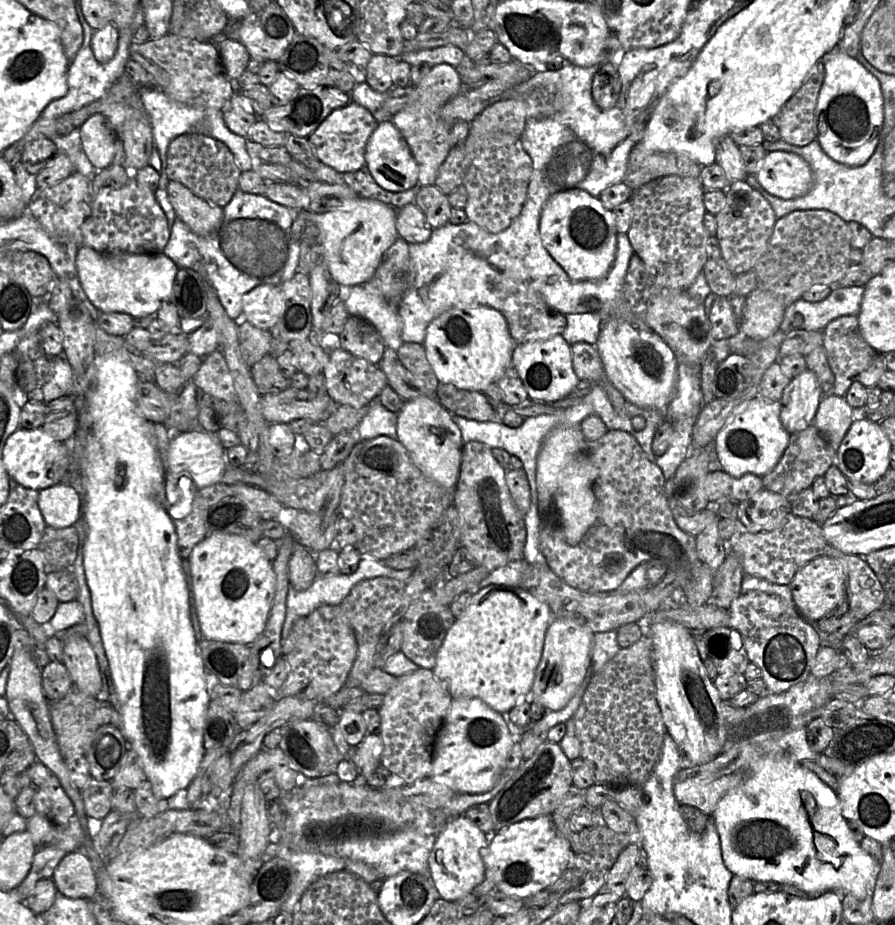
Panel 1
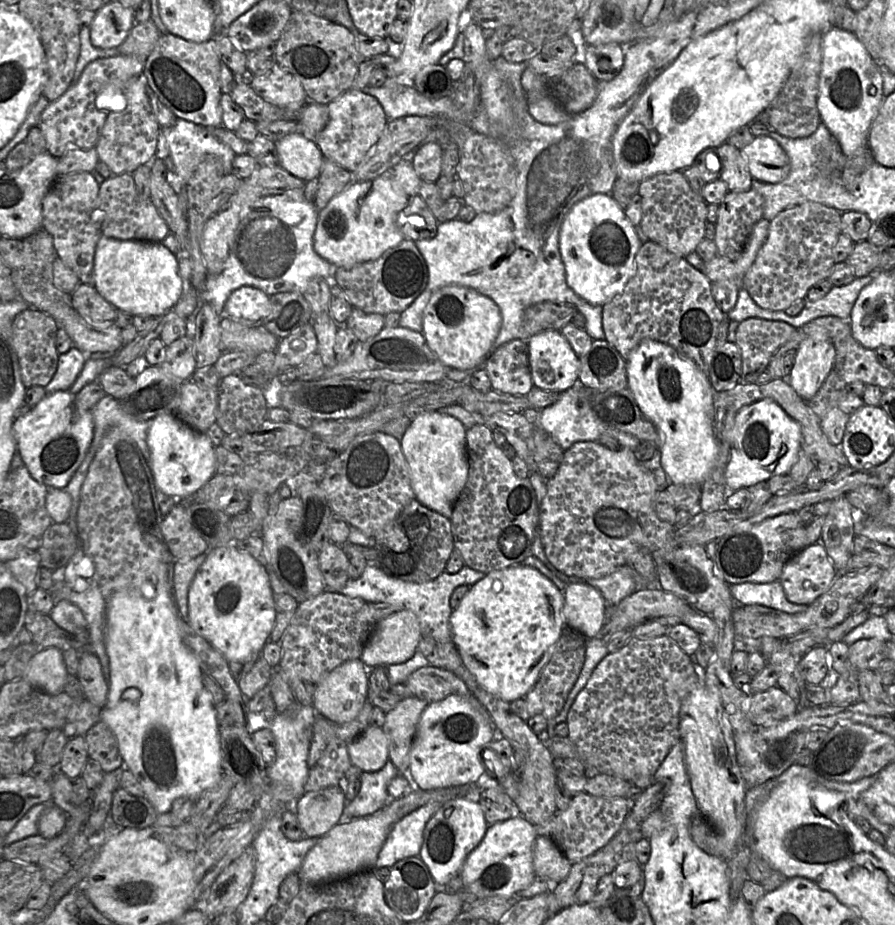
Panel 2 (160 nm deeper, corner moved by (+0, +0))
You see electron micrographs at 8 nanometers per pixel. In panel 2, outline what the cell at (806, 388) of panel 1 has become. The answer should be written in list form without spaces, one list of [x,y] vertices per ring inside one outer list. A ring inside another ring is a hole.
[[[807,337],[796,351],[789,384],[804,401],[808,402],[833,371],[835,361],[836,350],[830,340]]]

